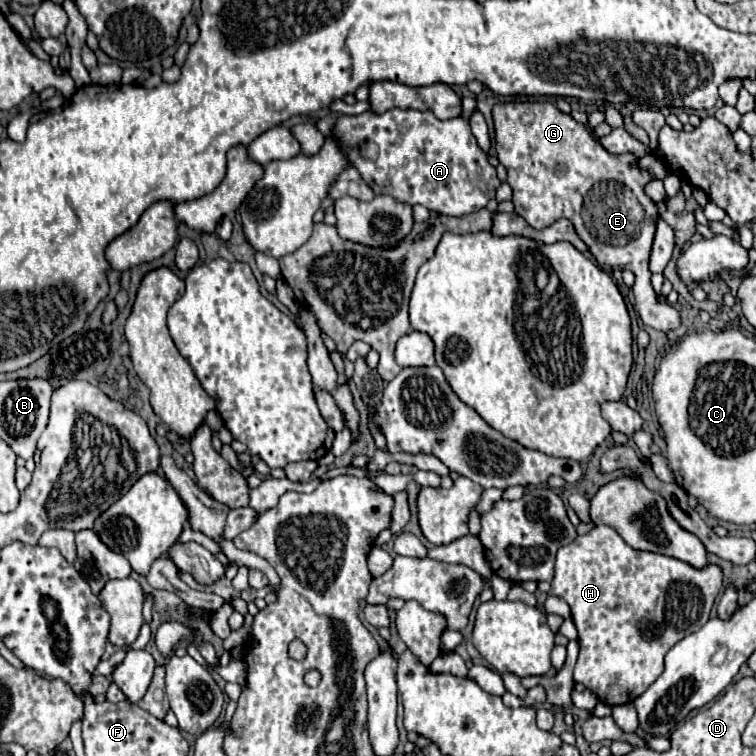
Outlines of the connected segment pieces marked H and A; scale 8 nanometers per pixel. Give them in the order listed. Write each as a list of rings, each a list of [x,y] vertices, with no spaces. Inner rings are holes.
[[[594,526],[588,534],[562,546],[556,556],[550,594],[568,602],[578,630],[580,654],[574,666],[574,682],[584,684],[608,706],[638,698],[662,674],[666,652],[708,622],[712,604],[724,586],[722,580],[722,568],[716,564],[694,568],[664,554],[634,550],[610,526]]]
[[[392,108],[384,114],[368,110],[358,116],[340,116],[330,136],[374,194],[388,194],[410,206],[422,204],[444,216],[464,216],[482,210],[500,186],[488,154],[478,146],[468,120],[460,116],[440,120],[430,110]],[[370,144],[376,146],[374,160],[368,158]]]

